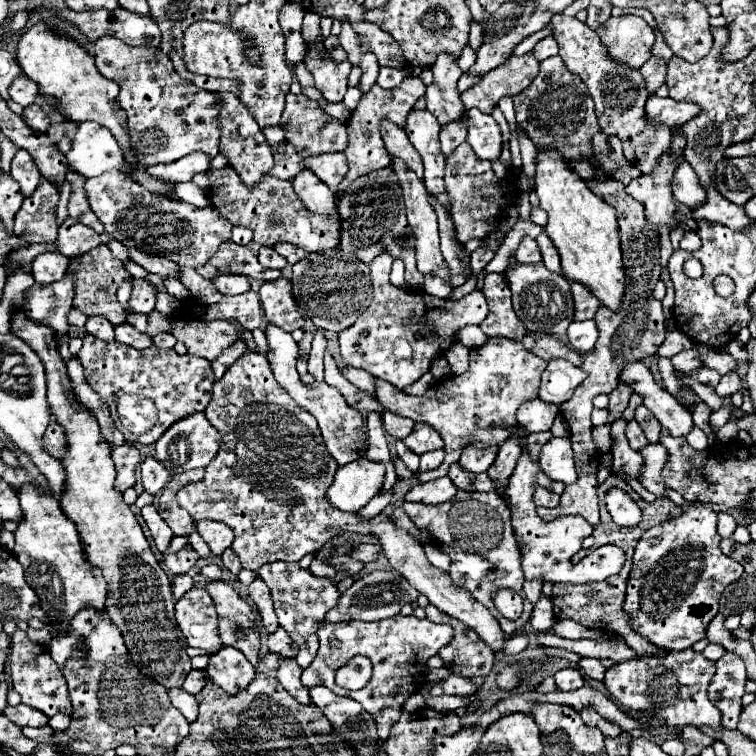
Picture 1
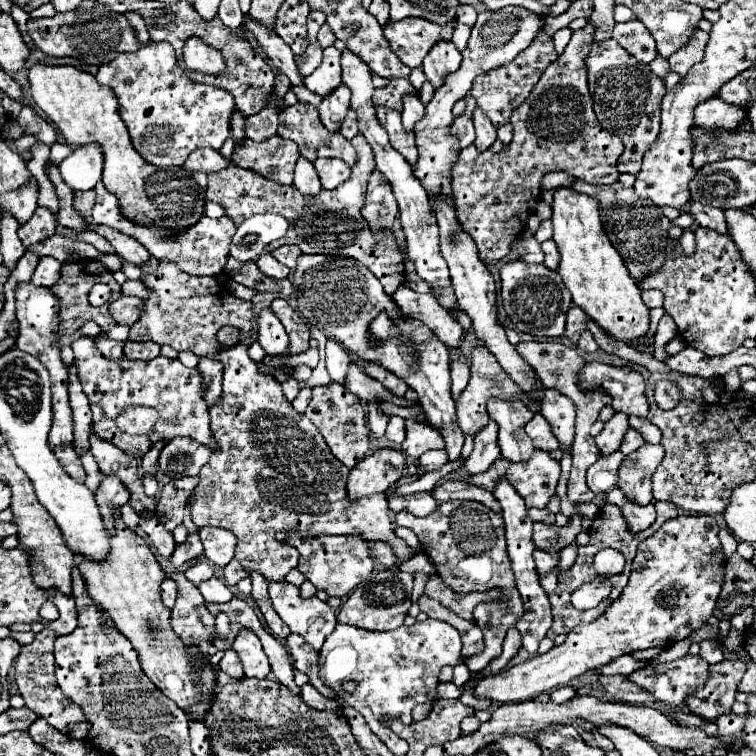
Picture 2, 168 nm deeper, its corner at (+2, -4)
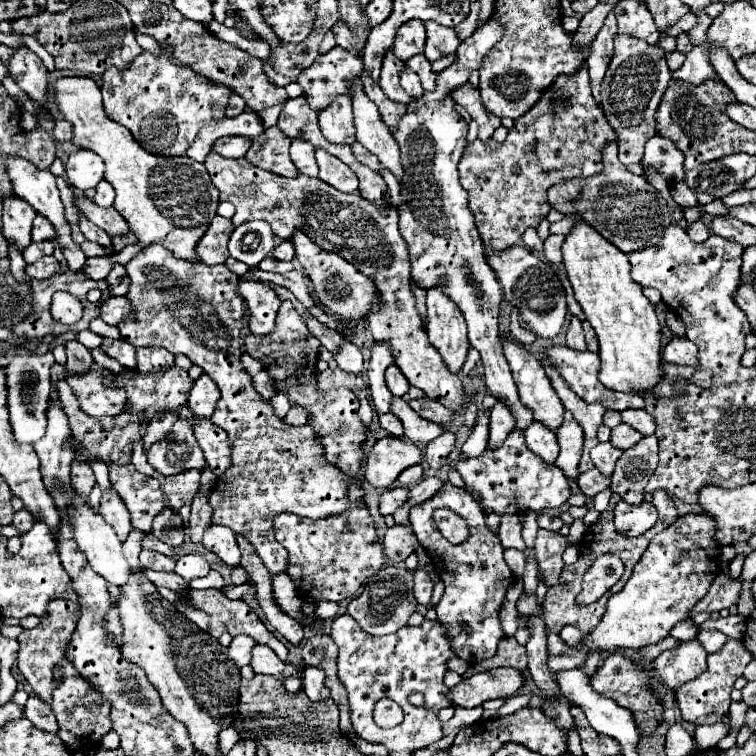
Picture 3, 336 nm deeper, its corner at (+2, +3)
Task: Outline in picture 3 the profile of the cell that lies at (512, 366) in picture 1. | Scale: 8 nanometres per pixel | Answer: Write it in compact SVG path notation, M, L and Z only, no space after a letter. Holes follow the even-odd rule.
M343 340L339 344L339 352L333 356L337 366L345 372L353 372L353 374L361 374L363 372L363 356L361 356L361 350L349 342L349 340Z

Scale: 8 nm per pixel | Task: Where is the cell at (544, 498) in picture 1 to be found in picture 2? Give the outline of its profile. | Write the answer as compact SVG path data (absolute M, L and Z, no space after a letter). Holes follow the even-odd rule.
M529 509L529 517L533 521L541 521L541 523L547 523L547 525L555 523L555 515L549 513L547 509Z

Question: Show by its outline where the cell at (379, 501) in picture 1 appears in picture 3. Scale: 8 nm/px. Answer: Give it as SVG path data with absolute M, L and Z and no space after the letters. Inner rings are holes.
M479 410L479 420L471 432L471 436L467 438L467 444L463 446L465 456L479 456L489 442L489 414L491 410Z

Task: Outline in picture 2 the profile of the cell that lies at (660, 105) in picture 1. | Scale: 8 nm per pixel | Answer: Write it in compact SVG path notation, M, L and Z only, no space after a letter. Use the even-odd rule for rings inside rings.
M717 97L703 101L693 109L693 121L699 129L737 129L743 117L743 109L727 105Z

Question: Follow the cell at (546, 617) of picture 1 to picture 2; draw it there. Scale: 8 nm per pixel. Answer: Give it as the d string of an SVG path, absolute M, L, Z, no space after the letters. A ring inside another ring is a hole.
M499 477L499 481L495 483L493 489L493 497L499 501L501 505L501 515L505 519L505 529L507 529L507 551L509 551L509 559L513 563L513 573L515 573L515 581L517 581L517 589L521 593L523 605L525 605L525 613L521 617L521 621L517 621L517 629L523 637L523 647L529 653L535 653L541 639L547 635L549 627L551 627L551 605L547 599L547 593L543 591L543 587L539 585L539 575L535 571L535 559L533 559L533 551L535 551L535 543L533 543L533 521L527 515L527 507L523 497L515 491L515 487L509 483L507 477Z

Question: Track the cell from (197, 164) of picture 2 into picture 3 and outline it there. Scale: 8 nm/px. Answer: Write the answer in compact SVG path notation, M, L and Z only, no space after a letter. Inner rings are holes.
M225 136L213 144L213 150L225 158L243 158L251 146L251 138L245 136Z

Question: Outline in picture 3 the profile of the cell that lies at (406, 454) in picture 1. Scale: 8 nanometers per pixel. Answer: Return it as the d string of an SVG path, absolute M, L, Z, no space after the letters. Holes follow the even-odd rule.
M419 464L419 466L411 466L409 470L405 470L405 472L397 478L397 482L399 482L401 486L411 488L411 486L415 486L421 478L423 478L423 466Z

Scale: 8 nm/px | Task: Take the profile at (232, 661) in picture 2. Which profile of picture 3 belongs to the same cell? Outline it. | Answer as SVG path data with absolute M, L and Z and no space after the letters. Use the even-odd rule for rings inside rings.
M235 636L231 646L229 646L229 658L233 658L233 662L241 668L245 664L251 662L251 650L257 642L251 636Z

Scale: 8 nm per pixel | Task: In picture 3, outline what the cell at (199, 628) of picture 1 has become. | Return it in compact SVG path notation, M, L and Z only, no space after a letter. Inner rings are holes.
M141 550L141 556L139 556L143 568L151 568L151 570L165 570L165 572L173 572L175 568L175 560L159 554L159 552L153 552L153 550Z

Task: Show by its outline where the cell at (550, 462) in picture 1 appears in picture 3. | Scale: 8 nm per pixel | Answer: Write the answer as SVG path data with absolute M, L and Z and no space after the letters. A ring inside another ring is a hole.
M517 428L509 432L509 438L499 448L487 448L477 458L463 458L455 468L465 482L465 490L481 498L479 504L485 514L539 512L543 508L557 508L571 496L569 482L561 470L557 470L557 466L545 466L545 462L525 446L525 436Z

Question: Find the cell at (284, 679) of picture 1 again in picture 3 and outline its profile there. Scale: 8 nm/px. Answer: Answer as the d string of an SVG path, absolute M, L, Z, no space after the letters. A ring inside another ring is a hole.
M209 588L209 590L189 590L189 600L193 602L195 608L203 610L209 614L211 622L209 622L209 628L207 632L213 636L213 638L219 638L223 632L229 632L233 636L237 634L247 634L247 636L253 636L257 642L269 646L271 650L275 650L275 654L281 658L281 660L287 660L287 646L283 642L279 642L267 628L265 624L259 620L259 616L255 614L255 610L251 606L247 606L243 600L229 600L221 590L215 590L215 588Z

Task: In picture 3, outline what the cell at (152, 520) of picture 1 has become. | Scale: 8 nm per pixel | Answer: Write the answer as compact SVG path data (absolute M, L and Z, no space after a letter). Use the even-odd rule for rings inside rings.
M167 508L153 518L153 534L173 548L181 546L185 540L185 528L179 524L179 516Z

